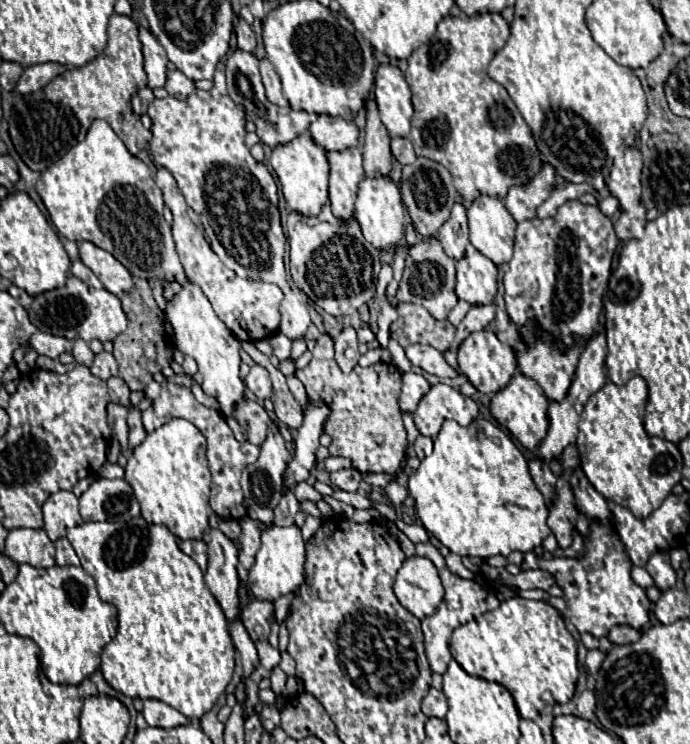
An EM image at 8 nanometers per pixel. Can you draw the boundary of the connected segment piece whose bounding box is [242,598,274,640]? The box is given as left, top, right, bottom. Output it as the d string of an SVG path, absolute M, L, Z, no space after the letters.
M256 598L250 600L248 606L242 610L242 622L244 622L246 630L252 634L254 640L258 640L258 636L254 634L254 626L262 624L268 630L272 614L274 614L272 602L268 602L268 600L256 600Z

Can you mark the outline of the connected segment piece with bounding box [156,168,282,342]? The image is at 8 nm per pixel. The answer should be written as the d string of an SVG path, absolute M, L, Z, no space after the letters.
M158 168L156 184L162 190L164 204L170 208L170 212L174 216L172 234L174 234L180 262L182 262L186 274L192 278L192 282L198 284L202 288L202 292L206 294L216 316L242 342L254 342L254 340L262 340L262 338L268 338L270 334L274 334L280 326L280 312L278 312L280 298L282 298L280 288L272 286L268 282L260 282L260 280L256 282L256 280L238 278L232 270L228 270L220 262L220 258L212 252L212 248L208 246L208 240L204 238L204 234L188 218L188 206L186 206L186 200L182 196L174 176L166 168Z

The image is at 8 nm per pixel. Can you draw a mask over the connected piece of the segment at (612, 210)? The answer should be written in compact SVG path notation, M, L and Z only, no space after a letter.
M608 196L608 198L604 198L604 200L600 200L600 210L606 214L606 216L612 216L612 214L616 214L618 210L620 210L620 204L618 204L618 200L614 198L614 196Z

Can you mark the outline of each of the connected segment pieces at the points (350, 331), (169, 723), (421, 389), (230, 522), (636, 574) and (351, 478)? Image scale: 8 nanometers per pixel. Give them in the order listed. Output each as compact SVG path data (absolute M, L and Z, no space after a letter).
M346 326L340 336L334 340L336 344L336 362L344 372L350 372L360 358L358 352L358 338L356 338L356 330L352 326Z
M144 700L144 710L142 710L148 726L160 726L160 728L174 728L188 724L190 720L180 714L176 708L160 702L160 700Z
M404 372L402 374L402 394L400 394L400 408L402 412L414 412L420 398L430 390L430 384L422 374Z
M233 518L221 519L218 528L232 540L238 539L241 532L239 521Z
M638 566L632 568L632 580L634 580L638 586L642 586L642 588L654 586L654 580L650 578L650 574L648 574L644 568L638 568Z
M338 470L338 472L332 472L332 474L330 474L330 480L332 480L332 484L338 486L340 490L356 492L362 476L360 476L358 470Z

